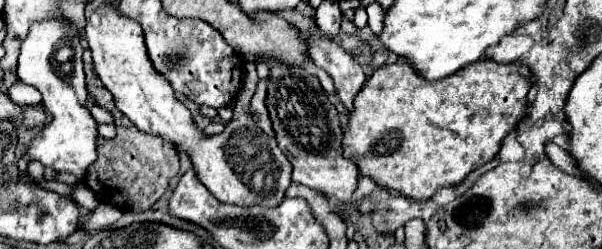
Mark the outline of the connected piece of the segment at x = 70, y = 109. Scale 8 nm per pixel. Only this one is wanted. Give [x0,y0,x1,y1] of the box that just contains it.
[18,20,98,182]

